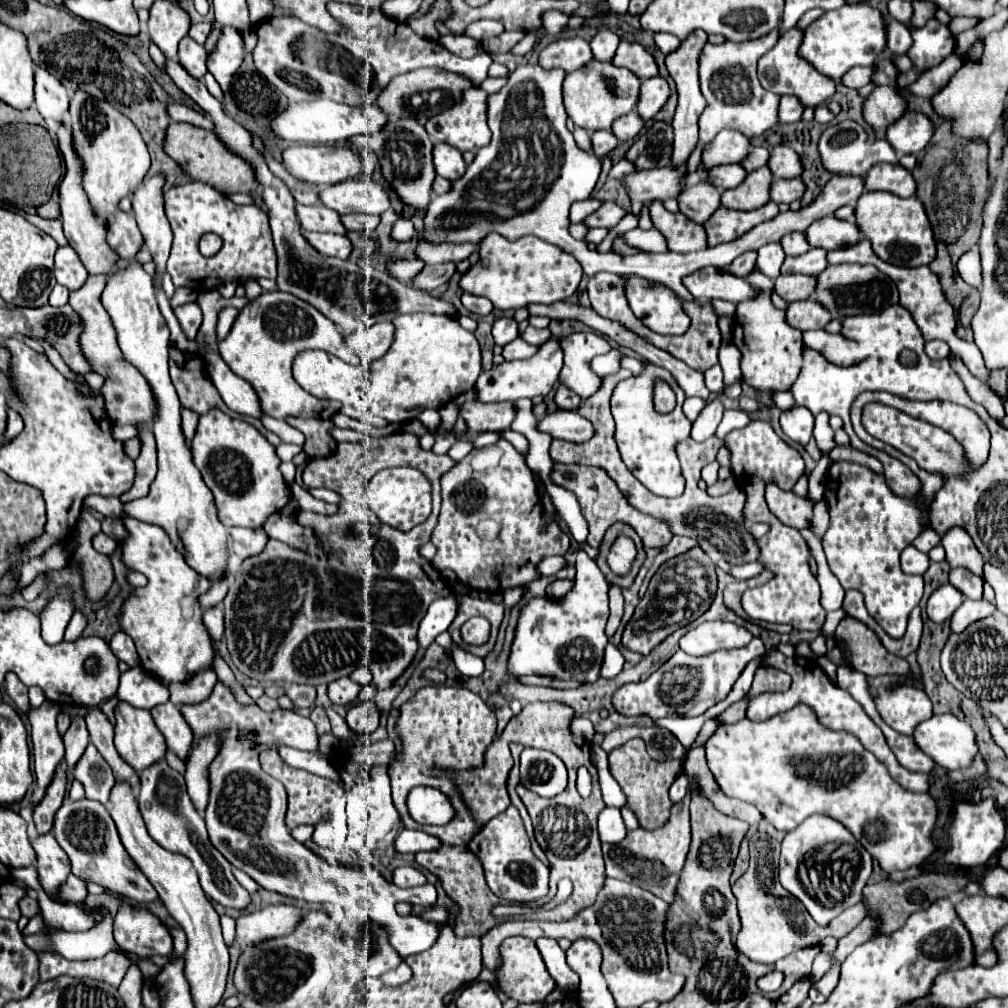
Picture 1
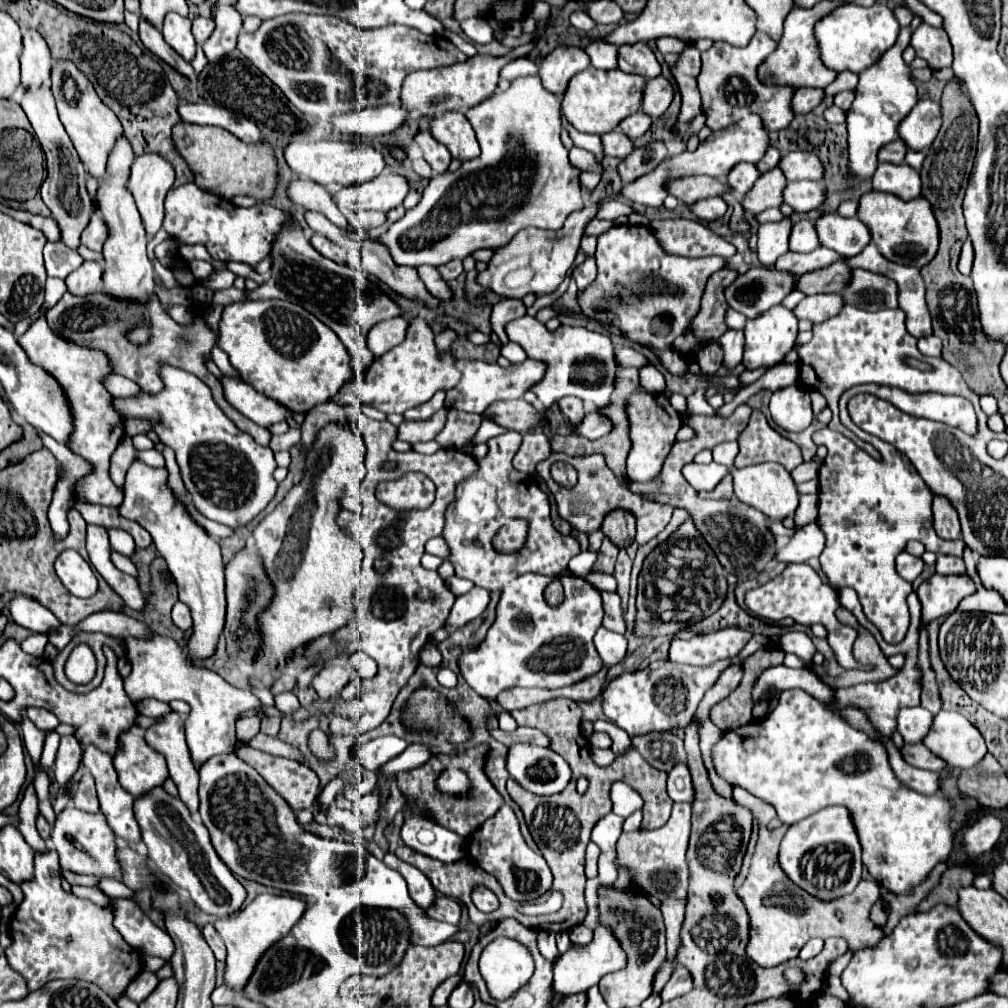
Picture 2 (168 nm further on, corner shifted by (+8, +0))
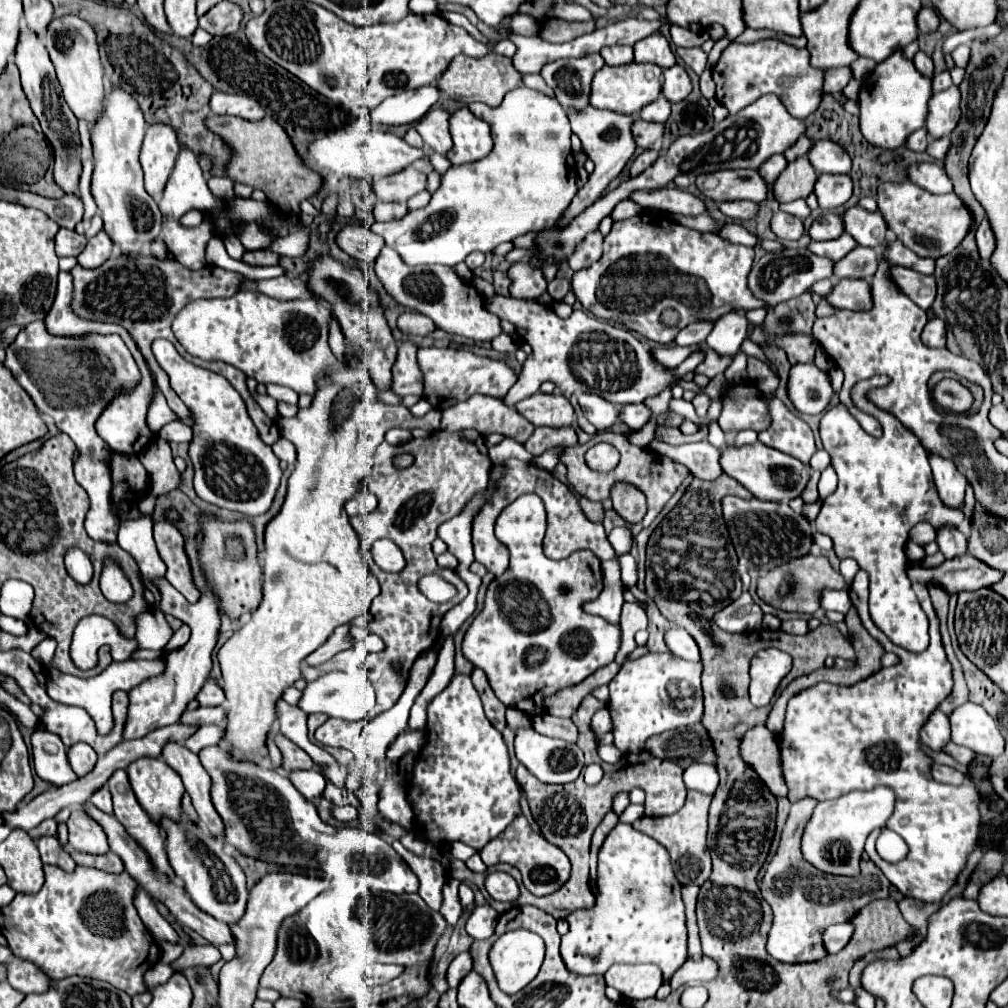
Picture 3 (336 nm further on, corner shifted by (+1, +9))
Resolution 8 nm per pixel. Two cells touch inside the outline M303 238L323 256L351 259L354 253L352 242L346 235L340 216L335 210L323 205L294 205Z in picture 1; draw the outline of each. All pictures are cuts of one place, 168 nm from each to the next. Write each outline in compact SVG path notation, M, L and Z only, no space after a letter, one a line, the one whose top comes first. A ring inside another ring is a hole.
M294 205L295 215L302 229L319 233L335 233L346 235L340 216L335 210L323 205Z
M302 229L301 234L303 238L309 242L319 254L323 256L339 258L342 260L351 259L354 253L352 242L349 241L347 235L335 234L335 233L319 233L312 232L310 230Z

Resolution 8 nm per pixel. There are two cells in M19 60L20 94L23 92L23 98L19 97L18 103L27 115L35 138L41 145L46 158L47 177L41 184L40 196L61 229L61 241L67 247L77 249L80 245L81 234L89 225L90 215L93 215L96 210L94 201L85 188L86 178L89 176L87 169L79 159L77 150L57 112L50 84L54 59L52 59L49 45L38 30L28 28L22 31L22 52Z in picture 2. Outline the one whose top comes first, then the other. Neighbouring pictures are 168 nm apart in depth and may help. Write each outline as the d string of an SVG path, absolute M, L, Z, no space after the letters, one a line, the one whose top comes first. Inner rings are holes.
M38 30L22 31L22 52L20 60L21 87L39 87L50 84L54 59L49 45Z
M51 84L39 87L21 87L20 94L22 92L23 98L19 97L18 103L27 115L35 138L41 145L46 158L47 177L41 184L40 196L61 229L61 241L67 247L77 249L80 245L81 234L89 225L90 215L96 211L94 201L85 188L86 178L89 176L87 169L79 159L77 150L61 123Z

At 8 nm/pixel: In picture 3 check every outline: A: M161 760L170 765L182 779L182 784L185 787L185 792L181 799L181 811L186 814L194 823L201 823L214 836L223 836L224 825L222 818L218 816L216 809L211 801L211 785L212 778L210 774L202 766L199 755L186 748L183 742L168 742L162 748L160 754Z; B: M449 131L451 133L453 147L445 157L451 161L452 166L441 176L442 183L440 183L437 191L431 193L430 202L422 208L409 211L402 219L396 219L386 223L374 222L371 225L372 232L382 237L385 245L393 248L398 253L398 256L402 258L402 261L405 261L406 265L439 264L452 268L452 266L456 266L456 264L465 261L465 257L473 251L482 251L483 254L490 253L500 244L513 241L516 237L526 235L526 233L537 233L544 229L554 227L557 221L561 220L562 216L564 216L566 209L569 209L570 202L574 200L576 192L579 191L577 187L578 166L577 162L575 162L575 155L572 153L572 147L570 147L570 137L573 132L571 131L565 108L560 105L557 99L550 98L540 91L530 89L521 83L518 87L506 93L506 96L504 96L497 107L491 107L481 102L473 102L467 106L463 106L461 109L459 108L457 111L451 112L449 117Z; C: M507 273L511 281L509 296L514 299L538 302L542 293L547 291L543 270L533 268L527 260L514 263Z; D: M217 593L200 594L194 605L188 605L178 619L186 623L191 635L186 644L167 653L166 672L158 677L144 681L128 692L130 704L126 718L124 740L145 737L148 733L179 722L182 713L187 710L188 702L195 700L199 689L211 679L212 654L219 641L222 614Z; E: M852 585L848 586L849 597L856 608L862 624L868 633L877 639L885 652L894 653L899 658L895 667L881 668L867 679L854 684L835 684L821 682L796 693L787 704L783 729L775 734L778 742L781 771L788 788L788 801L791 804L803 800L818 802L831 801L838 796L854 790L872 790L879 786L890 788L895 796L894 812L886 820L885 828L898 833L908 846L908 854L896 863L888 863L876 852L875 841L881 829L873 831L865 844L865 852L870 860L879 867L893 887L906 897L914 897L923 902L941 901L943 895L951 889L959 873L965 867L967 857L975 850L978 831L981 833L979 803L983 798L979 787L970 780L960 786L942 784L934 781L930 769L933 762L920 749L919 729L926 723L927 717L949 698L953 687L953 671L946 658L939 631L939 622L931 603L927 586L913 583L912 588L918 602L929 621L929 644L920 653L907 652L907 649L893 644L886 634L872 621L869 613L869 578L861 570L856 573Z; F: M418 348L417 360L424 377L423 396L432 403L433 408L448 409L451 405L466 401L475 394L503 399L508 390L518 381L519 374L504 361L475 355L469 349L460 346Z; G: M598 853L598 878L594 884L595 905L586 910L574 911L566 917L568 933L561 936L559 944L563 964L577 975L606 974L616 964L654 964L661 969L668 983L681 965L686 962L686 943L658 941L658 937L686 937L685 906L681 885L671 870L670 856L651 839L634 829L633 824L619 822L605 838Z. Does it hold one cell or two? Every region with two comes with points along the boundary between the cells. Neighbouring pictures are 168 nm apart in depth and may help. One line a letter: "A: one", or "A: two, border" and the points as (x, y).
A: two, border (185, 790), (191, 799), (191, 804), (200, 822)
B: two, border (467, 105), (489, 126), (492, 147), (487, 154), (477, 160), (452, 166)
C: one
D: one
E: one
F: one
G: one

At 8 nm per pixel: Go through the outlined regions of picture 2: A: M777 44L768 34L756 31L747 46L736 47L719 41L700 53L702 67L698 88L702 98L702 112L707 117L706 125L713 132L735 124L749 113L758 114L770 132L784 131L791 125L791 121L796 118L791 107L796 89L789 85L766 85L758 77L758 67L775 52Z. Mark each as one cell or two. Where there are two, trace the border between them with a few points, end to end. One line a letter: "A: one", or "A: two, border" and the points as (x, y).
A: one

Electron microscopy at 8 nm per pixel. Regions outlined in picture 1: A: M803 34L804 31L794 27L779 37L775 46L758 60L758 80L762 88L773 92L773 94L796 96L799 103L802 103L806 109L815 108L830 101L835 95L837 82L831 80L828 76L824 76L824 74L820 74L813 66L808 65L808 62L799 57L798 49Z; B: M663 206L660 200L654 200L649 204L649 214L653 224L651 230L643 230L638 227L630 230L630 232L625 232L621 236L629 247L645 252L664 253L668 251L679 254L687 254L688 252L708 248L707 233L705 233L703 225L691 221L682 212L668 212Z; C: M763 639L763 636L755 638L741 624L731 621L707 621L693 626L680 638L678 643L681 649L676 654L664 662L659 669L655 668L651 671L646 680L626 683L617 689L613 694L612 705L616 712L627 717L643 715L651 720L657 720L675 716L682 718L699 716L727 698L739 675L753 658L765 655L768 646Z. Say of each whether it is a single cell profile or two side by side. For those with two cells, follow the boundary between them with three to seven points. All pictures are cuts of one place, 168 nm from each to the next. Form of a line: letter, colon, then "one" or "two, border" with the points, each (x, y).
A: one
B: two, border (653, 227), (665, 239), (668, 250)
C: two, border (753, 636), (741, 647), (716, 649), (702, 655), (690, 655), (680, 649)

